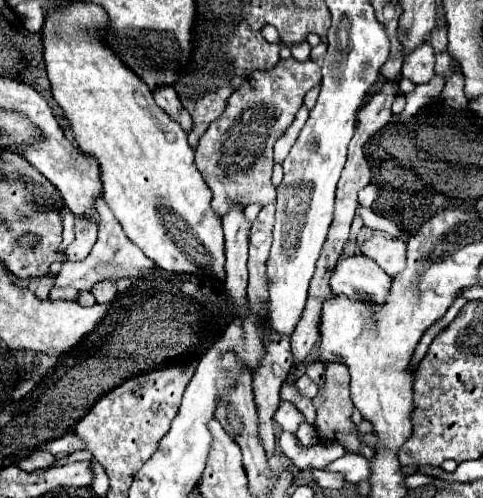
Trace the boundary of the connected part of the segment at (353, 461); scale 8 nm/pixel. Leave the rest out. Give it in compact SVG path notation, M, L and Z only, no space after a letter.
M348 454L348 456L342 456L334 462L330 462L326 468L326 472L342 472L346 476L348 482L362 482L362 480L368 480L372 470L370 470L370 462L364 458L364 456L358 456L358 454Z

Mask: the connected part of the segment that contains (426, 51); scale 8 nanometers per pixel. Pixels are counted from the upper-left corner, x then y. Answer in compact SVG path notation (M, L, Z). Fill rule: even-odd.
M428 42L420 44L414 52L410 52L404 60L402 66L402 76L412 80L414 84L418 82L430 82L434 74L434 50Z

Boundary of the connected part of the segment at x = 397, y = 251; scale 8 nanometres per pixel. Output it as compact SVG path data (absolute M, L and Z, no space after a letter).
M374 234L362 244L362 254L372 258L386 274L396 276L406 266L406 242Z

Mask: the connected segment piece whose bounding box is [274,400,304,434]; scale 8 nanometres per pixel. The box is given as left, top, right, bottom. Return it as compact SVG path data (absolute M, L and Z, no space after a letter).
M280 402L278 406L278 412L276 412L276 418L274 422L282 426L282 430L288 430L288 432L296 432L298 430L298 424L304 420L304 416L300 414L300 410L296 410L296 406L292 406L290 402Z

